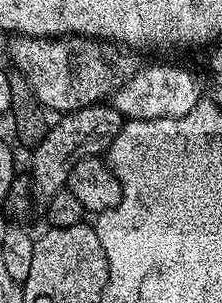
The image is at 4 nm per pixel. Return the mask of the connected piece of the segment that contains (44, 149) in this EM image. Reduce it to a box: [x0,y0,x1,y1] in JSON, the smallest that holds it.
[31,104,123,204]

